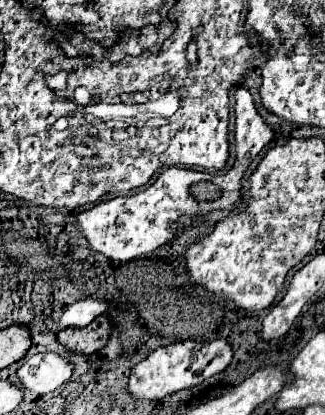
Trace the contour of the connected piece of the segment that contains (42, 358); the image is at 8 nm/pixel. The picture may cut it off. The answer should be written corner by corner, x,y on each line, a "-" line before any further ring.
36,353
16,371
16,377
20,379
22,387
36,395
54,391
64,381
68,381
70,375
72,365
56,353

